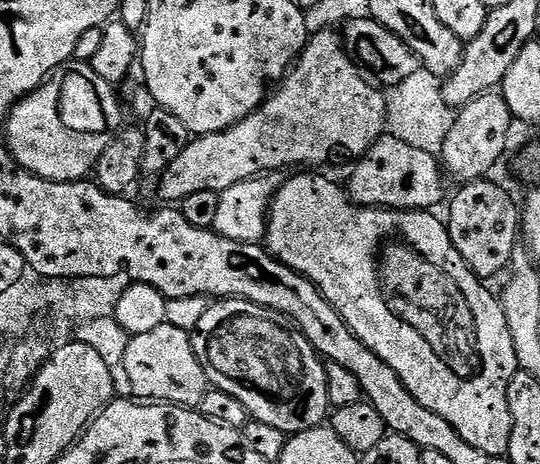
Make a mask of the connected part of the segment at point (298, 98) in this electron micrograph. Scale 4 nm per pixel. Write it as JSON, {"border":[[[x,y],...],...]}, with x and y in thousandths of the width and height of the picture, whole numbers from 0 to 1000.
{"border":[[[626,67],[591,69],[585,78],[581,71],[552,129],[539,140],[539,153],[517,175],[481,233],[417,280],[356,300],[343,323],[320,341],[320,349],[291,388],[296,418],[309,429],[304,433],[335,435],[350,427],[350,418],[372,418],[372,409],[415,414],[424,409],[424,401],[439,401],[439,392],[454,392],[470,379],[515,373],[515,362],[598,353],[619,328],[637,328],[656,341],[678,336],[717,276],[717,207],[678,170],[685,172],[643,114]]]}

